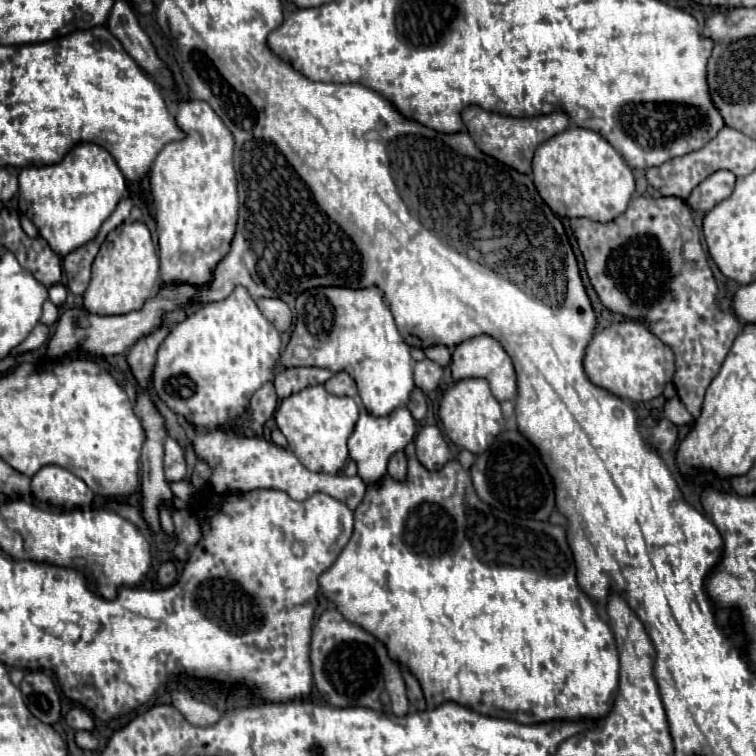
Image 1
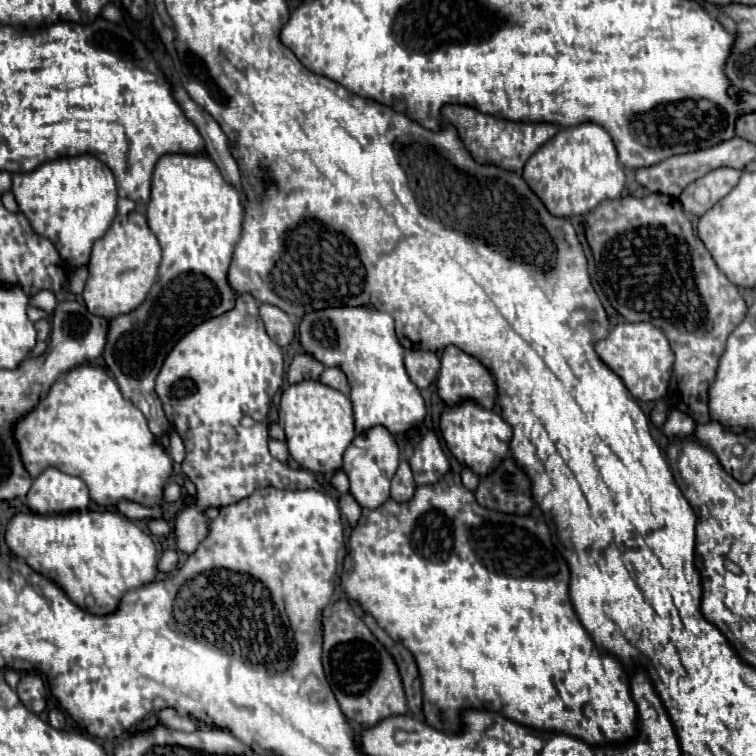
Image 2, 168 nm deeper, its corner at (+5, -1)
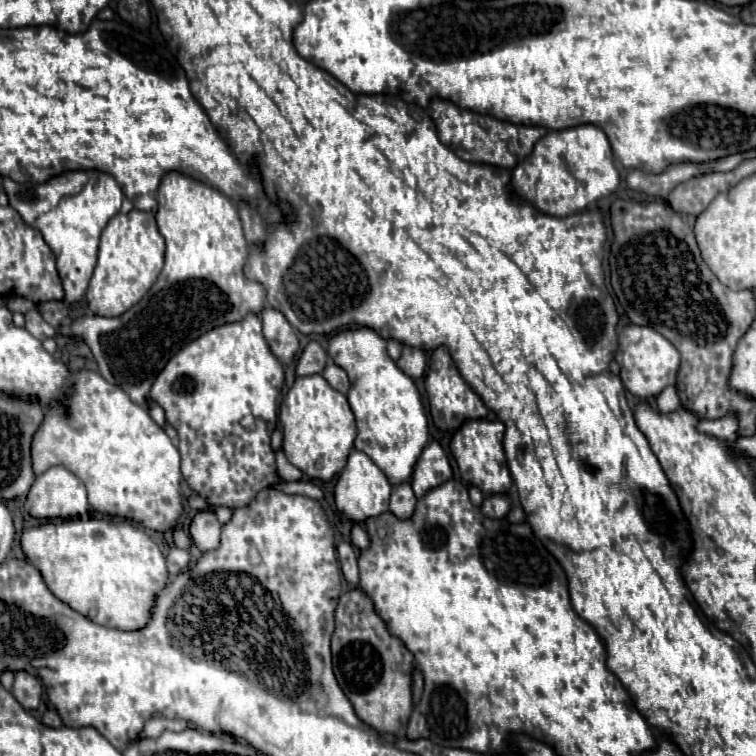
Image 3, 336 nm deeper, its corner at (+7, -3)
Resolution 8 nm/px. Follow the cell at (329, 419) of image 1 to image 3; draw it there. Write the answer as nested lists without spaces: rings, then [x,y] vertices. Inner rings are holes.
[[[322,374],[296,378],[280,404],[280,422],[284,430],[282,450],[296,468],[318,480],[332,480],[342,472],[356,438],[356,420],[346,396],[334,390]]]

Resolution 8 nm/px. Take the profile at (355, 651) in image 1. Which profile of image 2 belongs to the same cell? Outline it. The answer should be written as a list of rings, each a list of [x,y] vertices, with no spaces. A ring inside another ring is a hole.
[[[342,598],[326,606],[322,612],[322,624],[322,666],[342,714],[360,726],[374,726],[382,718],[406,714],[408,706],[398,668],[390,654],[384,650],[384,646],[356,614],[350,600]]]

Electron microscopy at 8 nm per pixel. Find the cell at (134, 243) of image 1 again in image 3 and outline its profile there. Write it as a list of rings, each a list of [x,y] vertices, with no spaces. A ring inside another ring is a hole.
[[[132,210],[128,214],[112,216],[102,230],[98,264],[86,292],[88,308],[98,316],[122,316],[130,310],[156,282],[164,266],[164,250],[166,244],[152,214]]]

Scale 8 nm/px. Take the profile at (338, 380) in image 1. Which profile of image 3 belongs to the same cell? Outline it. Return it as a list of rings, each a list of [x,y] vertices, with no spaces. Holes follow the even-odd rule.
[[[328,362],[328,364],[326,364],[326,370],[322,372],[322,376],[328,380],[328,384],[330,384],[334,390],[338,390],[338,392],[342,392],[342,394],[348,394],[350,382],[348,382],[348,376],[346,376],[344,368],[340,368],[340,366],[334,364],[334,362]]]

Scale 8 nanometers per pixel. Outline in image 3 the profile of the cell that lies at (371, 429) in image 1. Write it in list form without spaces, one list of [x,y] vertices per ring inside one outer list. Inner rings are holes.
[[[352,450],[346,468],[342,470],[342,474],[338,476],[338,482],[334,486],[334,500],[336,500],[336,508],[350,518],[356,524],[364,524],[368,518],[376,518],[384,512],[388,512],[388,500],[390,500],[390,492],[392,486],[388,482],[388,478],[384,476],[384,472],[360,450]]]

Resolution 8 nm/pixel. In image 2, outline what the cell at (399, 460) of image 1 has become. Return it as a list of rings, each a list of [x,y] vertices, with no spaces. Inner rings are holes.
[[[406,460],[400,462],[398,466],[398,472],[394,474],[392,478],[392,486],[390,486],[390,496],[396,500],[396,502],[404,502],[404,500],[410,500],[412,498],[412,492],[416,490],[416,484],[414,484],[414,478],[412,478],[412,470],[410,470],[410,464]]]

